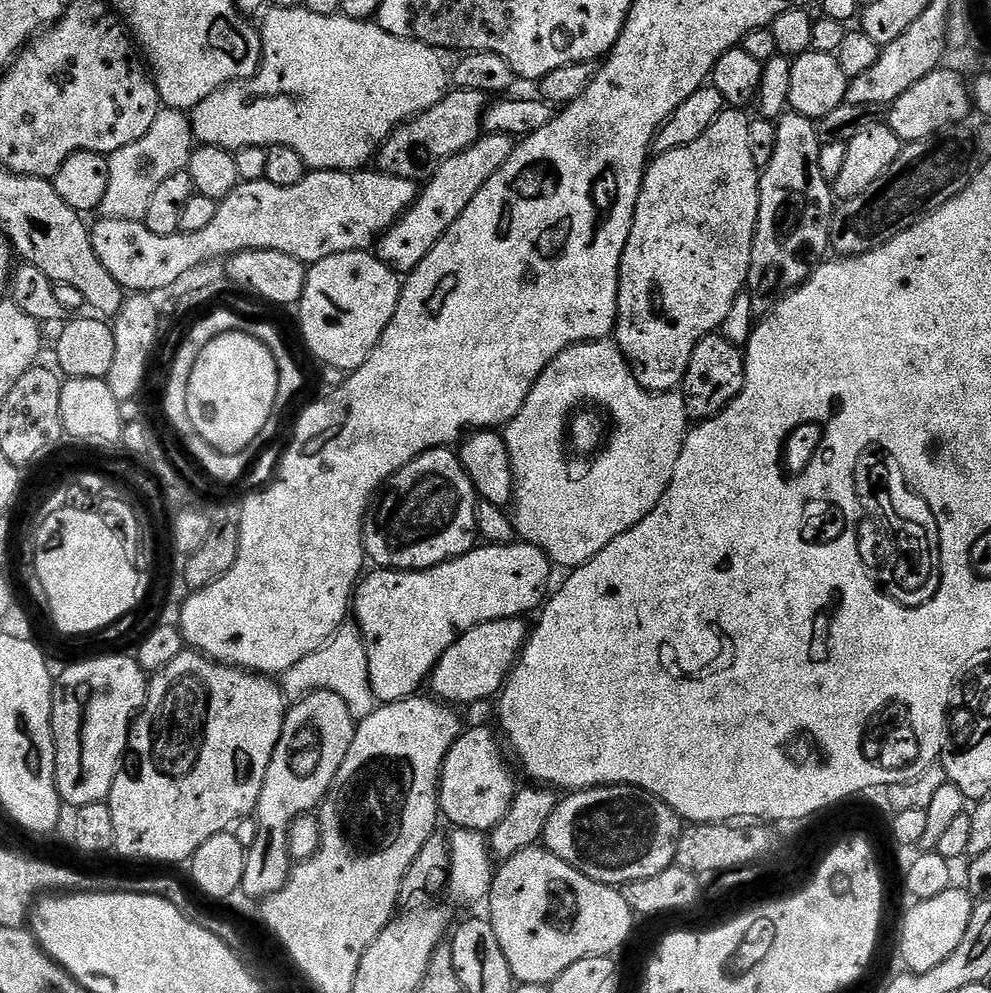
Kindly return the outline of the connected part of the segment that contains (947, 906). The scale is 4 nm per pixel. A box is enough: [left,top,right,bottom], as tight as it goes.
[900,886,974,974]

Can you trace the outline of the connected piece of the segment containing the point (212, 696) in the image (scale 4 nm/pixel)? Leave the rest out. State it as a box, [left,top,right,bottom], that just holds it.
[106,652,286,862]

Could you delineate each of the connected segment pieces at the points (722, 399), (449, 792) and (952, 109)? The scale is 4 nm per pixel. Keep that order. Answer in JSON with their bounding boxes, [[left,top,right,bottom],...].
[[682,334,744,421],[438,726,518,834],[886,66,974,142]]

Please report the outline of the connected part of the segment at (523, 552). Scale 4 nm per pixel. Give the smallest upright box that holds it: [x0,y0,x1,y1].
[354,542,554,704]

